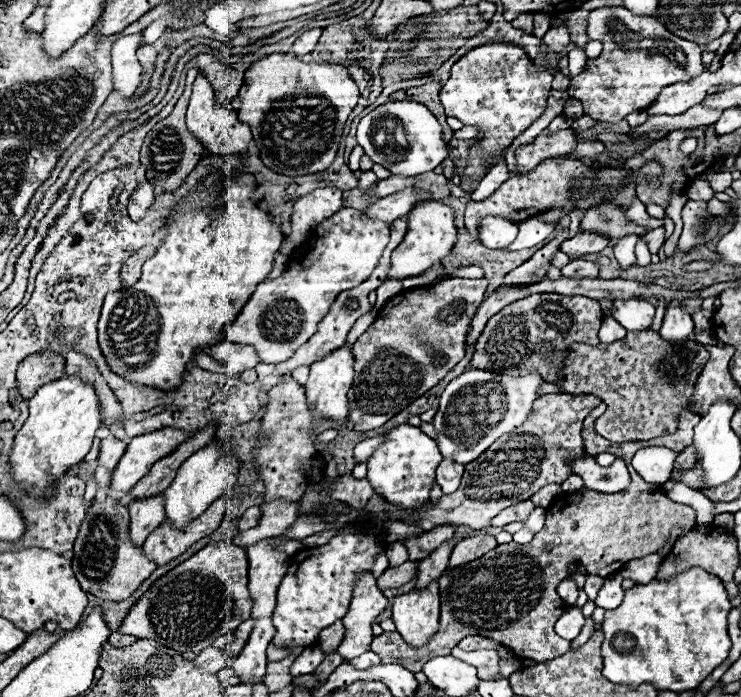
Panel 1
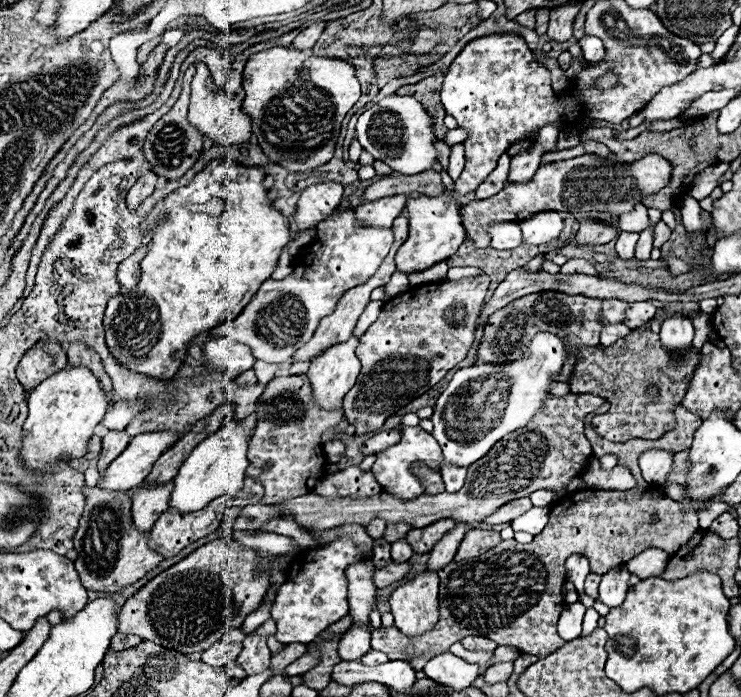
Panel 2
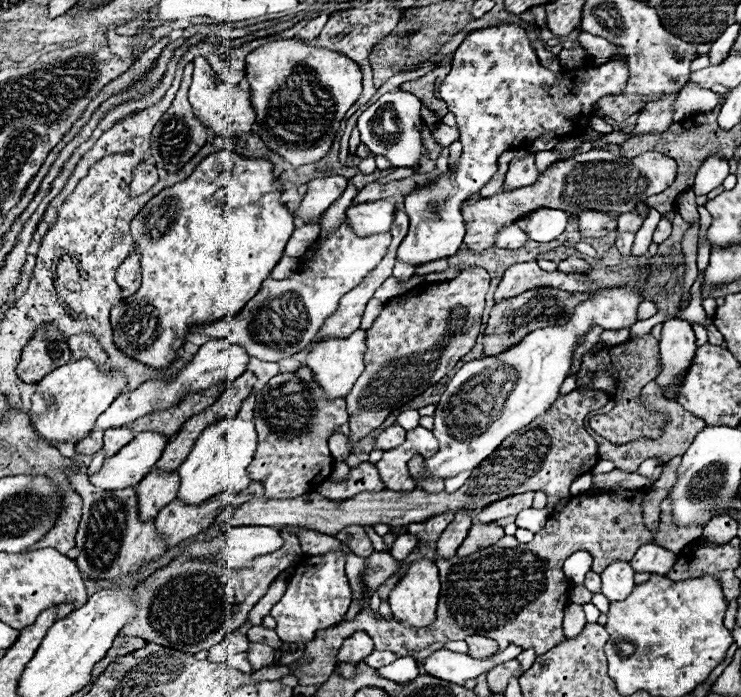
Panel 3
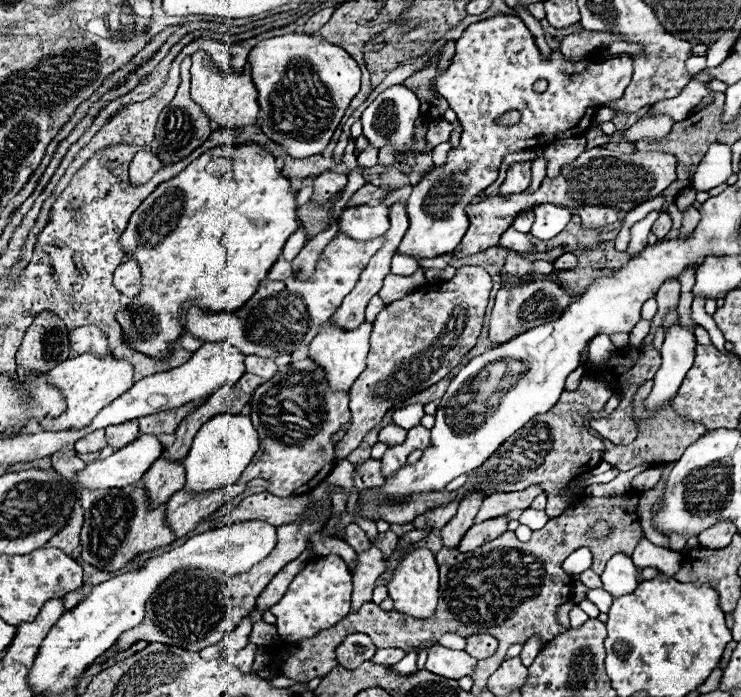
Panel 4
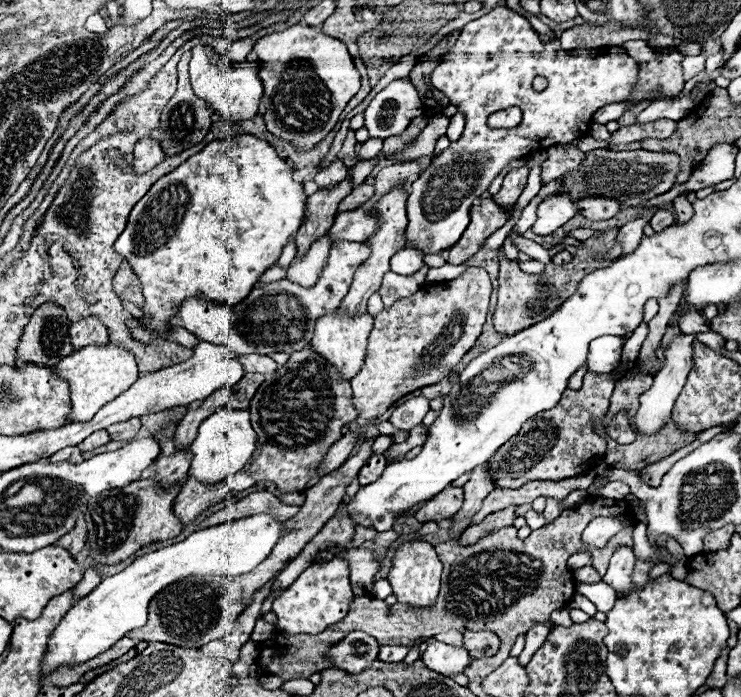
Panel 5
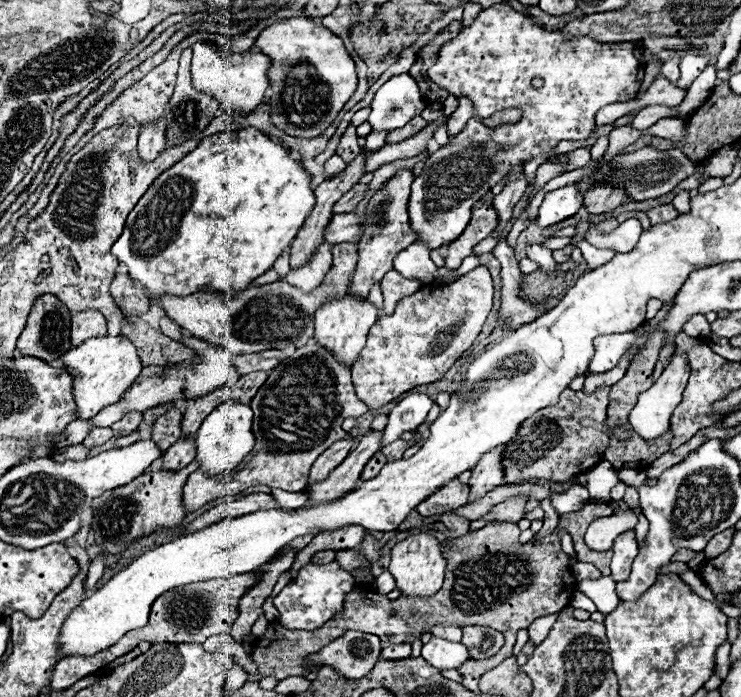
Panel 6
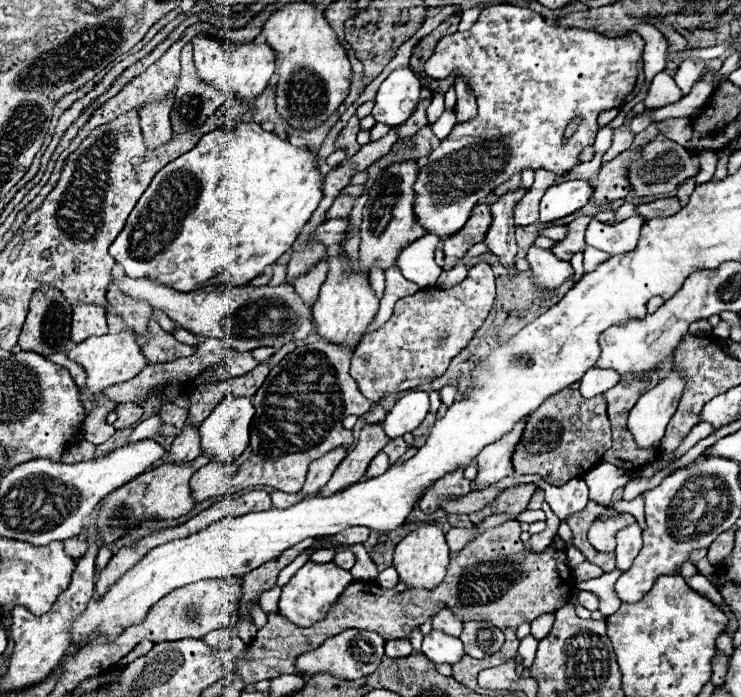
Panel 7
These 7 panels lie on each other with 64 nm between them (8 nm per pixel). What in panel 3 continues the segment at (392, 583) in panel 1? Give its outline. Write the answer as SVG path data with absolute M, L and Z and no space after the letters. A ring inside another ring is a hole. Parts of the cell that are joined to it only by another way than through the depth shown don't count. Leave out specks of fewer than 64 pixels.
M374 552L370 558L366 558L366 562L368 562L368 570L364 582L370 592L374 592L378 586L382 586L388 578L398 574L398 570L402 568L402 564L386 552Z

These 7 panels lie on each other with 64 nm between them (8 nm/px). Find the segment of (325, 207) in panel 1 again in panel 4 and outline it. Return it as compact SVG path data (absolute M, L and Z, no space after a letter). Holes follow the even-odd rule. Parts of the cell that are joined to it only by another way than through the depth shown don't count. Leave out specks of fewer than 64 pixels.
M324 172L322 176L314 178L314 192L310 196L310 200L314 200L314 204L326 204L332 196L336 196L338 192L344 190L348 182L346 174L340 172Z

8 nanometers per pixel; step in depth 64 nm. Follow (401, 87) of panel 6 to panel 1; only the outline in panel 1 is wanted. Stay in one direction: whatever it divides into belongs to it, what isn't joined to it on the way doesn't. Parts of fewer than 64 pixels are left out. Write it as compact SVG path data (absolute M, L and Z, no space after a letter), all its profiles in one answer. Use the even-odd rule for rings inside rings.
M412 100L378 106L360 120L356 136L366 156L370 156L376 164L382 164L392 174L402 176L418 176L434 170L451 151L451 147L442 140L442 126L436 116L426 106Z

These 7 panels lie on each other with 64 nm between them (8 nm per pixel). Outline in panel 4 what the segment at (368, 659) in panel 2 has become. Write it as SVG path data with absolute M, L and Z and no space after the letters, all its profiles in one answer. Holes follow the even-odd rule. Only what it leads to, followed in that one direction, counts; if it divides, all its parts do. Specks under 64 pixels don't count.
M382 648L382 650L376 650L376 654L370 658L370 662L374 664L382 664L382 666L390 666L390 664L396 664L398 660L402 660L406 652L398 650L398 648Z

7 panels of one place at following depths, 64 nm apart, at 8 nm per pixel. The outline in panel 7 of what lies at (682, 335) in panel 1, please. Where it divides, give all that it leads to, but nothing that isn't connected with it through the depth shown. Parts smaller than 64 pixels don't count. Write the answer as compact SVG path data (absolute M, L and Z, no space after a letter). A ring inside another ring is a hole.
M668 372L664 380L658 382L652 390L640 396L636 406L628 416L628 430L634 434L640 448L656 444L678 408L686 384L686 376L680 372Z

